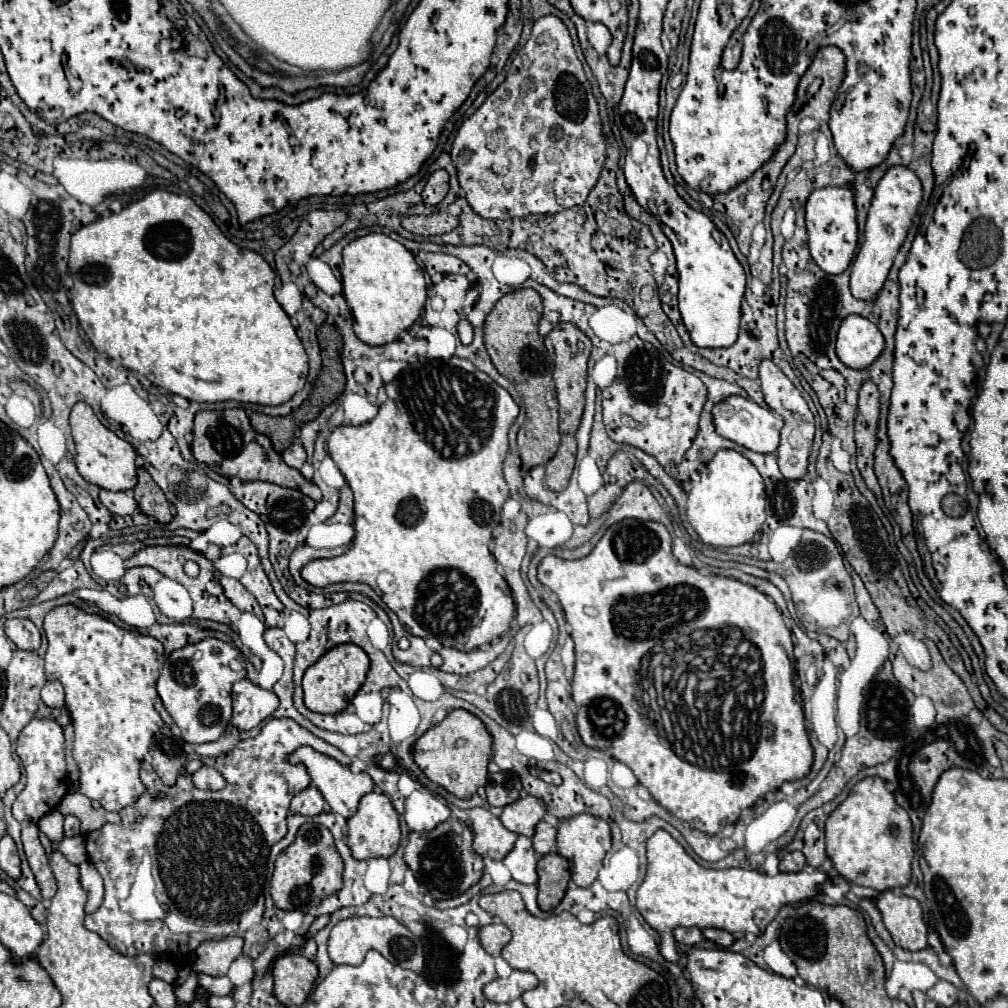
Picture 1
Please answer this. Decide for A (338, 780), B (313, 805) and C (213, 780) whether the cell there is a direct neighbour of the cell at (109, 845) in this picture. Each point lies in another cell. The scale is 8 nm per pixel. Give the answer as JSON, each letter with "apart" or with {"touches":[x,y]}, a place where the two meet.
{"A":{"touches":[314,749]},"B":{"touches":[294,795]},"C":{"touches":[211,790]}}

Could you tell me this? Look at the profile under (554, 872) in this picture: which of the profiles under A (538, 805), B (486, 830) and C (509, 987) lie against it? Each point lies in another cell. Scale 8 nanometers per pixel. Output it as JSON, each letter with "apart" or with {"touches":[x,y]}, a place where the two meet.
{"A":"apart","B":"apart","C":"apart"}

